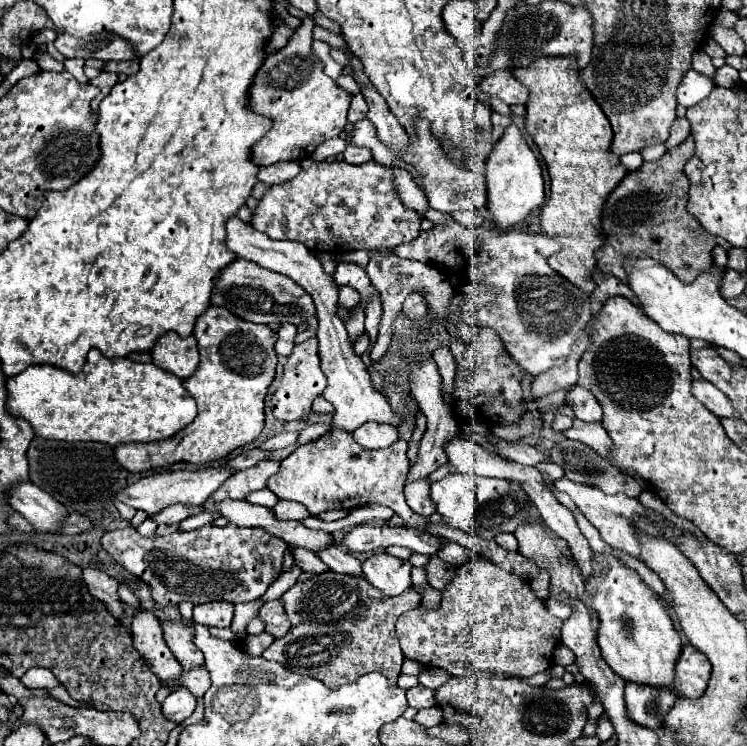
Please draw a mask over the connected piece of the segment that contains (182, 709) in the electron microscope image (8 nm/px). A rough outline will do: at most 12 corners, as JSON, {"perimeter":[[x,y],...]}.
{"perimeter":[[185,686],[163,702],[163,714],[177,724],[195,710],[195,696]]}

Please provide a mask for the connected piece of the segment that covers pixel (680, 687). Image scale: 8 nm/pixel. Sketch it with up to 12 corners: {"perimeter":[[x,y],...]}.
{"perimeter":[[683,646],[673,688],[679,698],[703,696],[709,660]]}

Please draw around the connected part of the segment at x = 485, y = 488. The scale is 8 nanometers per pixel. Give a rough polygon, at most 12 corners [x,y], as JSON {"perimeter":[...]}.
{"perimeter":[[453,472],[431,484],[449,526],[481,538],[533,520],[509,480]]}

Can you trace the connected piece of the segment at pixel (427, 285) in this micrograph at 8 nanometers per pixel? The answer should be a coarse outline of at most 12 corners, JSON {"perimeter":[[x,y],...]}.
{"perimeter":[[371,254],[365,272],[383,300],[379,360],[391,342],[391,324],[413,290],[447,322],[447,276],[423,262]]}

